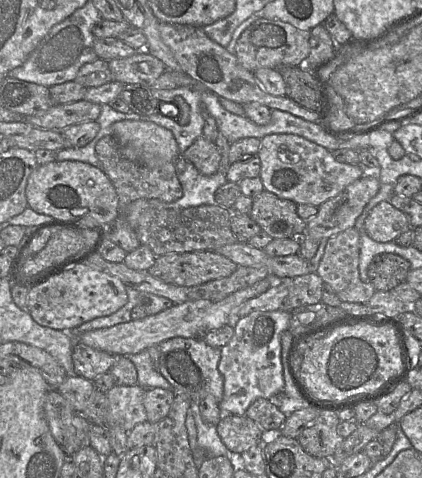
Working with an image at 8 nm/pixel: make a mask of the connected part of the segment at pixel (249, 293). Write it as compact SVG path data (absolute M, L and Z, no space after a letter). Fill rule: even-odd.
M269 274L266 278L219 301L200 299L174 304L172 307L157 314L149 315L142 319L132 319L129 322L108 328L87 331L81 335L74 336L74 338L77 338L80 343L114 356L137 354L174 337L203 339L208 332L219 329L224 325L234 327L239 319L237 315L238 310L244 302L257 297L270 286L281 282L283 282L281 278L276 277L274 274Z

